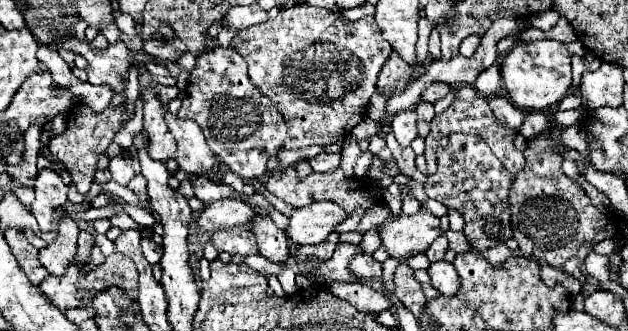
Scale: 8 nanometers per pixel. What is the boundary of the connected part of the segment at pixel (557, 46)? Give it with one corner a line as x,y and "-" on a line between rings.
559,41
517,43
503,59
501,77
509,99
519,109
547,109
561,101
571,87
571,55

